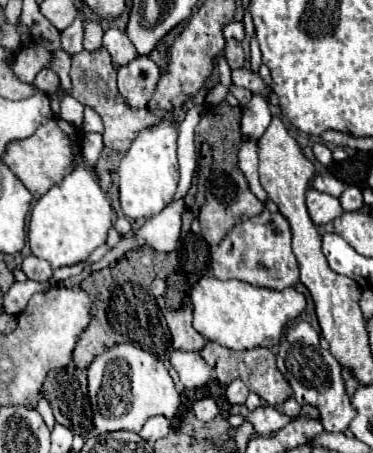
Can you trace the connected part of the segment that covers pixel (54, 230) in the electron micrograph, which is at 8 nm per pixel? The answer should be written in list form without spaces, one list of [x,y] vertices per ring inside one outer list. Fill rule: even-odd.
[[[86,134],[82,152],[82,164],[62,180],[62,184],[50,188],[32,208],[30,228],[28,228],[28,242],[32,254],[36,258],[48,260],[52,268],[72,266],[78,262],[86,262],[88,256],[106,242],[106,234],[112,228],[112,206],[106,194],[102,192],[100,184],[90,174],[90,164],[96,164],[102,152],[102,134]]]

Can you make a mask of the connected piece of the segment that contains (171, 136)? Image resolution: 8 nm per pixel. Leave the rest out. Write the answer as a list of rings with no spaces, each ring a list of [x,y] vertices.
[[[164,118],[158,126],[146,128],[132,142],[130,150],[118,166],[120,180],[120,204],[128,218],[152,218],[160,214],[174,198],[178,188],[178,158],[176,158],[178,126]]]

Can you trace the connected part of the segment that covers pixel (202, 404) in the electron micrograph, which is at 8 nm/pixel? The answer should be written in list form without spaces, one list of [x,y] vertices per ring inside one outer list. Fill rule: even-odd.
[[[204,398],[204,400],[198,400],[194,404],[194,412],[196,412],[198,420],[208,422],[208,420],[212,420],[218,414],[218,406],[216,406],[216,402],[212,398]]]

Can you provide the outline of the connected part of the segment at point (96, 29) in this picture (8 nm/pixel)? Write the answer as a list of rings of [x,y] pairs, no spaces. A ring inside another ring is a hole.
[[[96,20],[84,22],[84,48],[88,52],[96,52],[102,48],[102,26]]]

